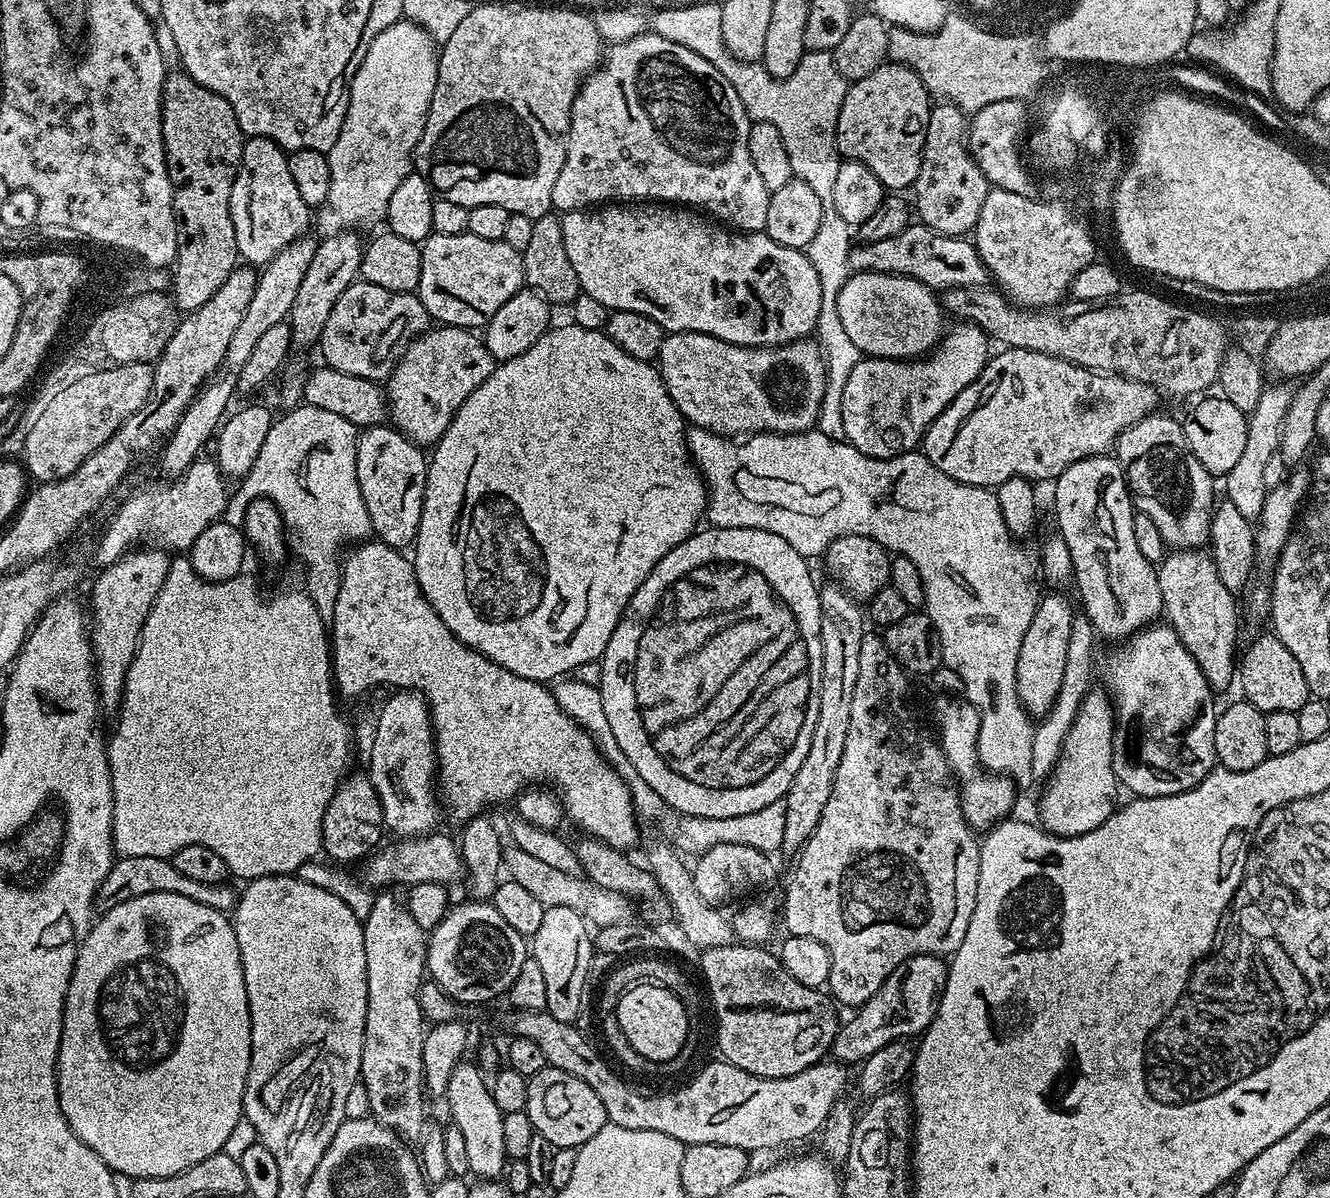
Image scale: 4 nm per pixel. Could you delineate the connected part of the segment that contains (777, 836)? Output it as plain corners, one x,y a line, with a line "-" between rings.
564,678
555,685
554,695
558,706
576,724
584,728
596,742
596,747
604,755
605,760
612,765
614,771
626,782
632,795
632,807
636,819
641,825
649,824
655,835
671,844
677,852
688,858
699,858
714,846
733,844
734,846
754,846
754,850
776,854
782,846
782,833
786,830
786,806
783,800
770,806
762,806
762,810
754,810
754,814
738,814
734,818
702,818
682,814
682,810
674,810
642,779
642,774
630,766
630,758
622,754
614,734
610,730
610,722
606,722
606,710
602,706
602,694
595,683
587,684
584,680

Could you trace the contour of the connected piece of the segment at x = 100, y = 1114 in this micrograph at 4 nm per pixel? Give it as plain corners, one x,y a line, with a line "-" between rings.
142,894
142,898
130,898
130,902
111,905
107,909
109,912
104,917
97,919
92,928
88,931
88,937
81,942
80,949
74,962
74,970
70,978
70,986
66,990
66,1002
64,1003
64,1017
62,1018
62,1042
58,1050
58,1062
56,1063
56,1081
58,1082
58,1100
62,1106
62,1114
66,1114
66,1122
70,1122
70,1130
106,1162
106,1166
111,1168
113,1173
121,1172
136,1180
146,1178
170,1178
174,1174
182,1174
182,1170
190,1170
190,1166
198,1166
205,1158
210,1158
214,1154
224,1151
226,1138
238,1126
238,1122
244,1114
244,1091
246,1090
246,1078
250,1070
250,1058
252,1057
252,1023
250,1022
250,1006
246,998
246,982
244,981
244,971
240,961
240,951
238,950
238,938
232,929
231,919
225,913
214,910
202,902
194,902
194,898
186,898
182,894

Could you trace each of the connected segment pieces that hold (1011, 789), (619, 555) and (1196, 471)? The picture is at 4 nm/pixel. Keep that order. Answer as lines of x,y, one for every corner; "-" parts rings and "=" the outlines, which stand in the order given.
940,696
932,708
932,716
936,719
935,735
938,737
940,748
944,751
946,762
952,767
953,777
960,783
958,788
960,809
966,822
973,830
996,827
1011,813
1008,811
1016,800
1018,788
1007,776
997,776
980,767
976,759
980,719
974,706
963,698
955,700
952,696
=
565,322
561,328
556,328
556,326
549,327
548,331
542,334
542,338
538,338
538,342
534,342
534,346
530,346
530,350
518,354
518,358
499,361
493,367
490,378
486,378
486,382
482,382
478,386
478,390
474,390
474,394
470,394
470,398
466,398
466,402
462,402
462,406
458,410
458,414
454,414
446,434
442,434
440,441
431,449
426,490
424,491
424,501
422,502
422,518
418,522
418,534
414,541
414,549
416,548
414,567
416,569
416,577
418,578
418,586
422,590
422,594
430,602
430,606
434,606
438,618
442,618
442,622
446,627
467,648
472,648
475,652
481,652
481,654
486,658
490,658
498,666
502,666
522,678
552,682
557,678
564,678
569,674
575,673
572,671
575,668
582,667
583,664
593,663
592,665
595,665
603,657
606,646
610,642
610,634
614,634
614,630
618,626
618,622
622,618
630,598
634,598
638,586
642,586
642,582
646,582
650,570
654,570
654,566
658,566
658,562
662,562
662,558
666,558
666,554
670,554
670,550
674,550
674,546
686,542
689,536
697,531
698,525
696,523
702,520
707,507
708,489
705,488
704,477
700,475
700,470
696,467
688,451
688,434
685,418
678,410
678,406
670,398
670,394
660,377
659,367
655,363
639,360
630,354
626,354
626,350
622,350
622,346
615,344
603,331
586,330
577,324
=
1160,415
1134,422
1116,439
1114,455
1126,465
1133,509
1154,521
1165,545
1172,550
1200,550
1209,543
1212,509
1218,500
1214,477
1188,448
1183,423

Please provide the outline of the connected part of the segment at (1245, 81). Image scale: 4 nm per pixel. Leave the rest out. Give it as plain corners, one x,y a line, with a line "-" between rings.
1264,4
1251,7
1252,20
1232,28
1228,32
1220,30
1197,30
1188,40
1186,56
1197,60
1206,67
1216,67
1217,73
1223,74
1237,88
1253,92
1256,96
1268,98
1272,96
1272,51
1274,50
1274,34
1272,26
1276,22
1276,13

